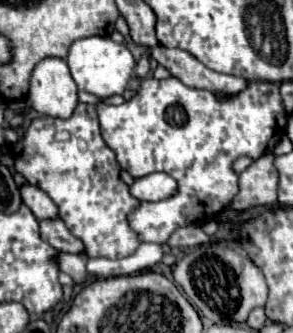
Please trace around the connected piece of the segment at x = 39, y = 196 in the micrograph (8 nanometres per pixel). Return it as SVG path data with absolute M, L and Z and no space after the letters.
M25 185L25 187L21 187L21 197L23 197L23 203L35 213L37 219L49 221L49 219L59 217L57 205L41 189L35 189L33 185Z

